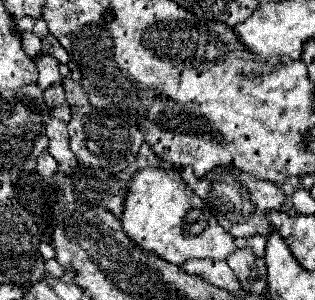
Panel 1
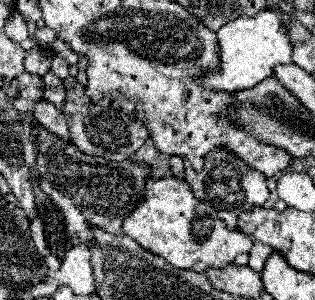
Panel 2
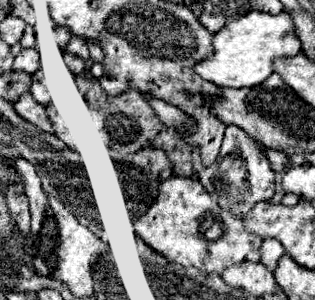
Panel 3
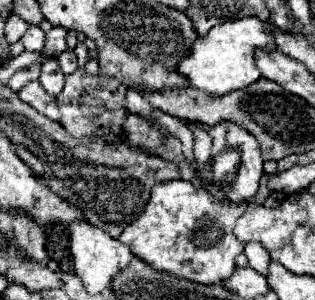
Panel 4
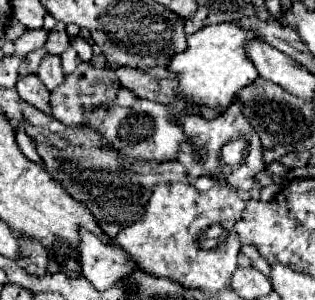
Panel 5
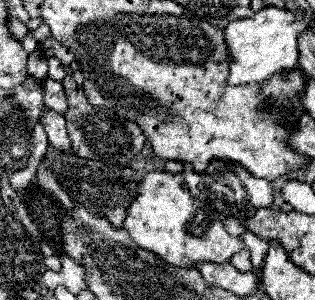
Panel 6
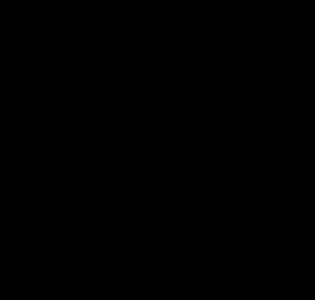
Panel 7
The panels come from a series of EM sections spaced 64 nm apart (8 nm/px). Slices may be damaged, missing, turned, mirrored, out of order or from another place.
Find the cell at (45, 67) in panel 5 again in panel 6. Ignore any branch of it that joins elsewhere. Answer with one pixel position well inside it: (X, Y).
(55, 100)

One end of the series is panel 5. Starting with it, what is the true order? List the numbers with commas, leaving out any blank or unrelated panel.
5, 4, 3, 2, 6, 1

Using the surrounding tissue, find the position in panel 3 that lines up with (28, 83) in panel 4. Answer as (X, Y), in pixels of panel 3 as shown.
(16, 87)

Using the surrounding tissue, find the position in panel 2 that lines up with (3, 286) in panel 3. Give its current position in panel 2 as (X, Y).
(14, 283)

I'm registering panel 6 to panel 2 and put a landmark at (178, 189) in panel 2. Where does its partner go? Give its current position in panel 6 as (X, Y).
(178, 189)

